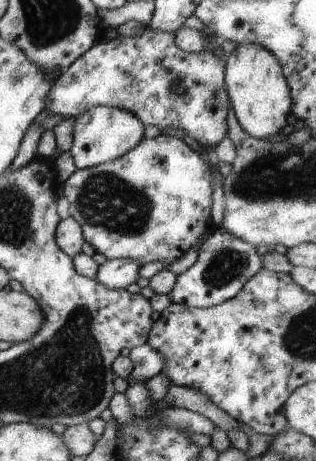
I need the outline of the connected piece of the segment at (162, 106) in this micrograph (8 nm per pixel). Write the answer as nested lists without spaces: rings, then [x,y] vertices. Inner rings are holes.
[[[144,27],[139,36],[116,36],[107,43],[96,40],[54,79],[44,99],[43,110],[52,115],[75,117],[96,105],[118,107],[135,114],[144,124],[157,126],[159,130],[171,126],[178,128],[204,150],[207,146],[214,148],[228,130],[226,115],[229,98],[223,81],[225,59],[216,58],[207,50],[197,53],[184,52],[174,44],[173,36],[173,33],[153,31]]]

